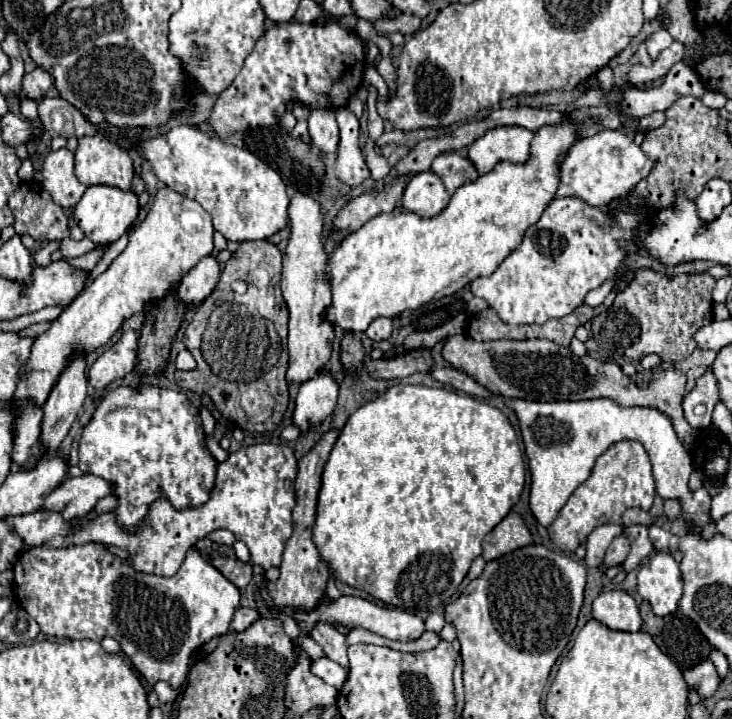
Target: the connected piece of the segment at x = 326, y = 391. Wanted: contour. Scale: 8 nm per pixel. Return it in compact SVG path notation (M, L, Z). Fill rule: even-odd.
M322 371L318 377L300 385L292 423L306 433L310 427L320 425L336 407L338 385L330 373Z

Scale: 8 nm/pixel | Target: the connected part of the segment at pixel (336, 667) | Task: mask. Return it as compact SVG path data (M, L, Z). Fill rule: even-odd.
M328 657L316 659L312 663L312 673L318 675L320 679L324 679L328 685L334 685L336 689L340 689L348 677L348 669L336 661L330 661Z

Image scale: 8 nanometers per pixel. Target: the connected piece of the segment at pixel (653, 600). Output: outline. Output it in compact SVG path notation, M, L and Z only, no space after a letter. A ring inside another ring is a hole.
M654 553L638 571L638 593L652 605L656 615L676 611L682 595L680 565L670 553ZM648 563L648 565L646 565Z

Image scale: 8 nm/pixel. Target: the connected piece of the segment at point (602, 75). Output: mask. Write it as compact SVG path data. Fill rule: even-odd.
M612 67L600 69L598 71L598 81L600 81L600 87L602 89L606 89L606 91L614 89L614 71L612 71Z

